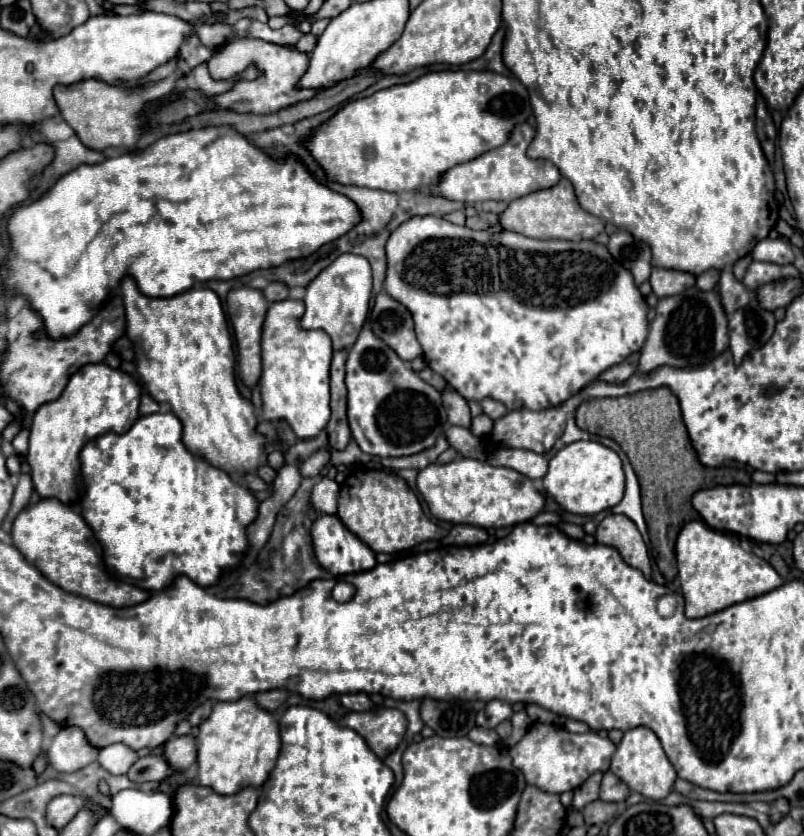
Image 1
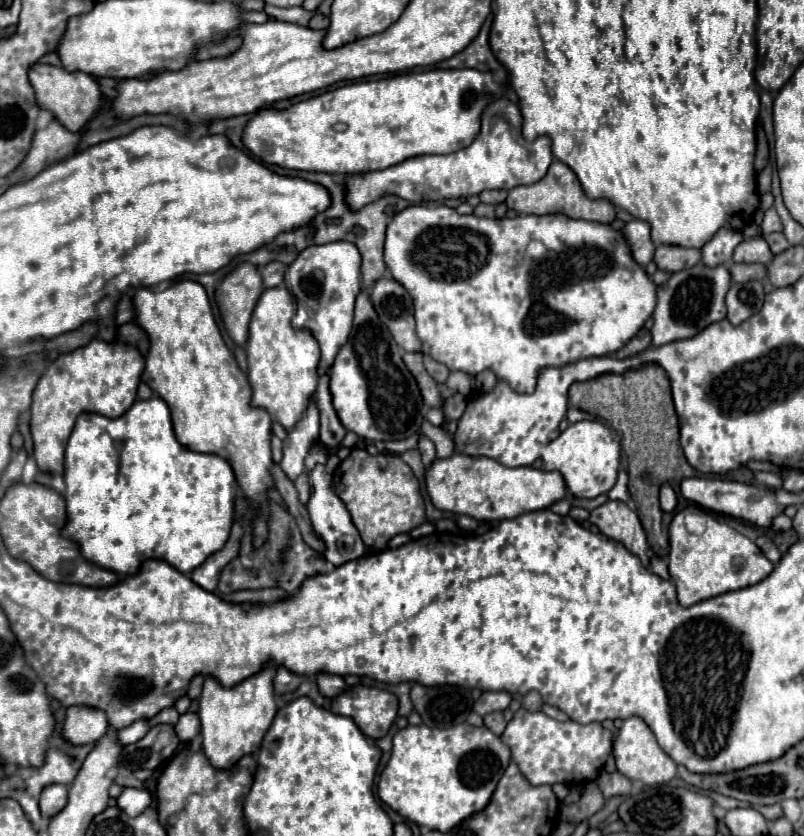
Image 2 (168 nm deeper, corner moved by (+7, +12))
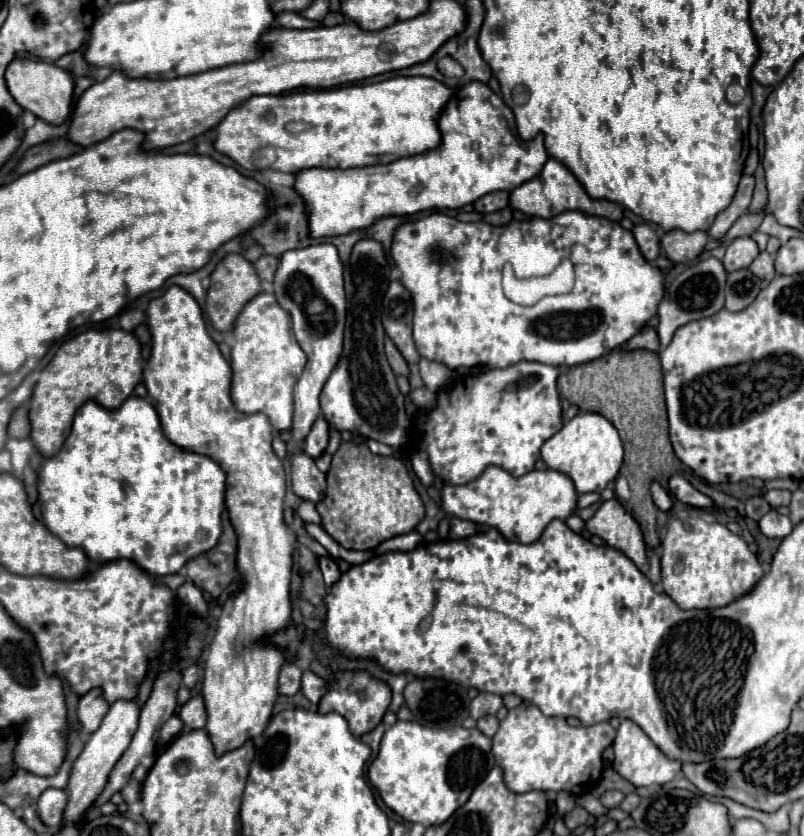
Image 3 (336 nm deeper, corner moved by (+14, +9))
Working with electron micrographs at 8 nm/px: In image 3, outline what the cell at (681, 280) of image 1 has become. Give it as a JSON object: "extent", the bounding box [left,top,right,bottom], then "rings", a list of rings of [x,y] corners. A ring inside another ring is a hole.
{"extent":[661,230,707,264],"rings":[[[669,230],[663,238],[661,238],[661,250],[663,254],[667,254],[675,264],[679,262],[691,262],[695,260],[705,244],[707,244],[707,232],[683,232],[683,230]]]}

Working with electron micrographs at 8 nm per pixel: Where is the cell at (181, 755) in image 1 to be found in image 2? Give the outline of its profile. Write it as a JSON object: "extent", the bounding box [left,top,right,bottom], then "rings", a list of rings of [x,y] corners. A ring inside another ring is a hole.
{"extent":[174,713,200,743],"rings":[[[184,713],[184,715],[180,715],[180,721],[176,723],[174,729],[176,729],[178,739],[182,743],[188,743],[188,741],[192,741],[198,735],[198,731],[200,731],[200,719],[198,719],[196,713]]]}

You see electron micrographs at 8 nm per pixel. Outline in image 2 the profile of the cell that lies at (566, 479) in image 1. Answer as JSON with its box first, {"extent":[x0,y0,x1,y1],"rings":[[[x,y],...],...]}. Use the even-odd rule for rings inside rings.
{"extent":[542,421,620,499],"rings":[[[578,421],[572,423],[566,431],[560,433],[554,441],[550,441],[542,449],[542,461],[546,471],[560,471],[566,487],[574,497],[594,499],[602,493],[608,493],[618,477],[620,465],[620,449],[616,441],[612,441],[610,431],[600,421]]]}

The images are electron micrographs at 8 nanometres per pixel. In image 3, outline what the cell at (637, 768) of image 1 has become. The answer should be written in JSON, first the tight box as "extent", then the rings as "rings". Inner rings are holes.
{"extent":[613,720,681,786],"rings":[[[623,720],[619,730],[617,730],[617,738],[613,742],[613,750],[615,750],[615,760],[613,760],[613,768],[627,778],[631,784],[635,786],[653,786],[653,784],[667,784],[671,782],[679,770],[681,770],[681,762],[675,758],[669,758],[665,752],[661,752],[651,738],[633,722],[633,720]]]}

